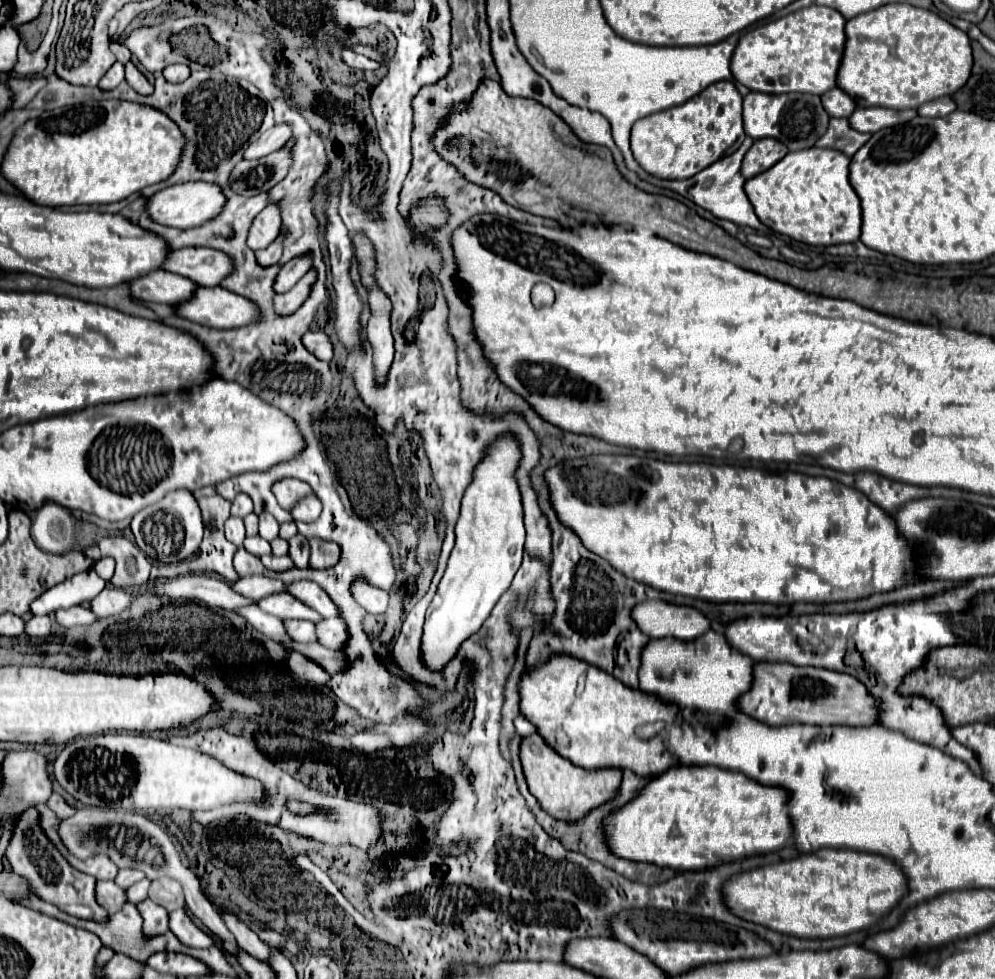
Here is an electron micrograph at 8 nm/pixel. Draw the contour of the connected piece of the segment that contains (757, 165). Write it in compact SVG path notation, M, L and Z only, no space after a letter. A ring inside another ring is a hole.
M766 138L766 140L756 140L752 144L752 148L746 152L744 162L742 162L742 174L746 178L754 178L756 174L772 168L776 162L780 162L784 156L788 154L788 148L774 140L774 138Z

